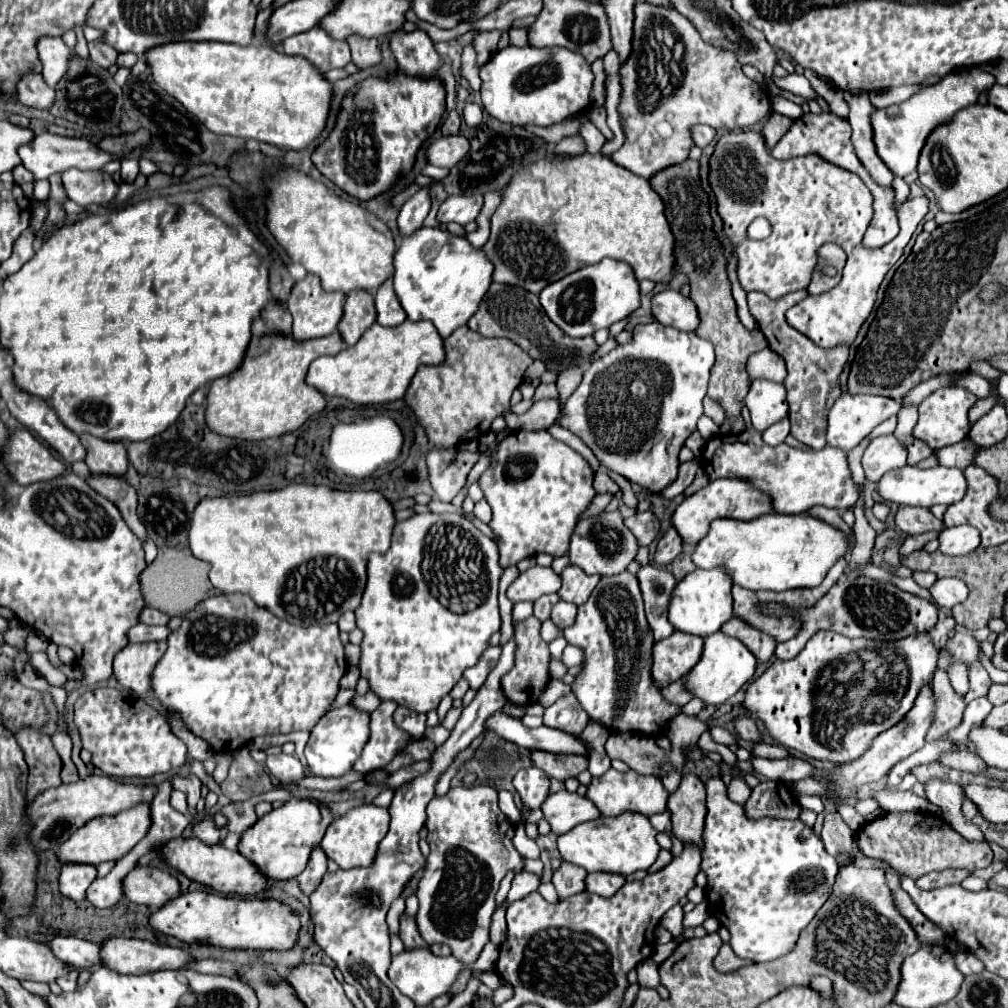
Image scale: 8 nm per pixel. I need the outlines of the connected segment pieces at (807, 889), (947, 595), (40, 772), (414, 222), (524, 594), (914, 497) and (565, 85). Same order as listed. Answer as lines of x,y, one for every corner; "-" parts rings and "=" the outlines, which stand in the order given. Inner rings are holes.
710,777
706,781
708,793
708,815
702,833
702,865
700,869
708,877
706,885
706,903
708,911
720,925
726,925
730,931
730,945
734,953
750,961
772,961
788,953
800,931
812,921
816,911
826,903
832,893
834,877
838,873
838,863
832,855
824,851
820,837
812,827
800,819
748,819
744,815
744,805
734,803
726,795
726,787
720,777
=
948,577
948,579
938,579
930,587
930,593
932,593
932,597
936,599
936,603
940,607
950,609
950,607
962,603
968,597
968,587
960,579
=
22,729
16,733
16,739
20,749
26,751
26,763
30,767
28,799
32,801
42,791
50,787
58,787
62,783
60,781
62,761
52,745
52,739
42,731
=
424,187
402,205
398,215
400,235
412,235
412,231
424,227
424,219
428,211
430,211
430,197
428,197
428,187
=
534,565
528,571
520,573
518,579
508,587
508,599
516,601
536,601
546,593
556,593
560,589
560,575
552,567
=
902,467
902,469
894,469
890,473
886,473
880,483
878,483
878,491
882,495
884,501
894,501
898,505
918,505
918,507
932,507
932,505
952,505
960,499
964,499
968,489
966,477
962,469
956,467
930,467
930,469
916,469
916,467
=
512,47
498,51
480,69
482,79
482,105
484,109
508,123
516,125
554,125
588,105
594,73
580,53
566,51
564,47

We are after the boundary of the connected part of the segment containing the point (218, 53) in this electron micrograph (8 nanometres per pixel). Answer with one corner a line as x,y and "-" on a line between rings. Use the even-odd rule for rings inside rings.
182,41
166,43
146,53
154,81
172,97
176,97
200,123
204,123
212,133
232,135
242,139
256,139
262,143
276,145
280,149
306,149
314,143
326,129
326,119
330,115
332,85
320,69
312,67
300,55
284,55
268,45
248,45
240,47
234,43
216,41

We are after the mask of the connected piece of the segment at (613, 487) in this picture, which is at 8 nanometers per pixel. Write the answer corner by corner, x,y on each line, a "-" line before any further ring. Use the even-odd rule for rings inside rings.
598,469
594,475
594,489
598,493
618,493
618,485
608,477
608,473
604,469

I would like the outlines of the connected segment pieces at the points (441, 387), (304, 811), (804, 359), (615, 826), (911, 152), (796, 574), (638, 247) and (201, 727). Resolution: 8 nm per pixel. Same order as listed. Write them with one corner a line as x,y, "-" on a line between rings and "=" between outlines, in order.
468,327
456,329
446,341
446,359
440,365
420,365
404,395
406,405
414,411
418,425
426,431
432,447
456,447
464,441
478,439
490,429
490,423
510,407
512,391
522,383
532,357
510,339
488,339
=
290,799
280,809
272,809
262,815
252,827
240,835
238,851
258,867
258,871
268,879
294,879
298,877
310,857
316,843
322,841
326,827
332,823
334,815
324,807
324,821
320,813
320,803
314,799
=
806,289
786,293
778,299
770,299
762,291
754,291
754,293
748,293
748,307
758,323
758,329
766,335
770,349
776,351
778,355
782,355
786,361
788,377
786,377
784,385
788,391
788,405
790,405
790,425
792,425
790,435
796,441
808,445
810,449
822,449
822,447
826,447
824,433
826,433
828,409
842,395
838,375
842,373
842,367
848,359
848,345
840,343
840,347
828,347
828,349
816,347
816,343
812,343
812,339
808,339
806,335
802,335
800,331
796,331
794,327
788,325
788,321
784,317
786,311
806,297
808,297
=
624,811
618,817
600,817
596,821
576,825
572,831
558,837
558,849
564,861
584,867
588,873
606,871
630,875
638,869
648,869
656,861
660,851
656,833
658,831
650,825
646,815
640,815
638,811
=
972,67
970,69
958,69
950,75
946,75
940,83
924,89
922,93
910,97
908,101
904,103
898,103
898,105
890,105
886,109
874,109
872,111
872,131
874,131
874,145
876,145
876,153
880,155
880,159
888,165
888,169
896,175
896,177
906,177
908,173
912,173
918,165
918,155
920,155
920,149
924,145
924,139
928,137
928,133
938,127
940,123
946,123
950,121
950,117
976,103
978,101
978,95
992,87
996,83
996,79
978,69
978,67
=
768,513
752,521
714,519
708,535
696,545
692,561
700,569
726,567
734,585
746,589
786,591
796,587
816,587
838,559
850,559
854,545
854,537
836,531
836,527
812,515
=
584,121
580,135
586,141
588,153
578,157
548,155
548,159
518,171
504,189
504,199
492,215
490,239
482,247
494,265
492,279
498,283
524,287
538,295
548,283
554,283
556,279
562,279
580,267
600,263
604,257
612,257
632,265
638,281
650,279
654,283
670,283
676,275
674,235
668,227
662,199
650,187
648,179
626,171
606,155
590,155
600,153
602,145
606,143
596,125
=
224,593
224,595
216,595
210,599
204,599
202,603
198,603
190,613
186,613
186,617
182,619
182,625
178,631
174,631
168,637
168,649
164,653
164,657
158,661
154,675
152,675
152,689
154,689
154,697
168,709
180,713
182,721
186,723
186,727
202,737
204,741
208,741
212,745
212,749
216,753
230,753
240,749
242,745
246,745
248,741
252,741
258,735
272,735
272,733
292,733
292,731
310,731
318,719
326,713
330,701
336,697
338,693
338,683
342,679
342,675
346,673
346,659
344,659
344,645
338,639
338,625
336,623
328,623
328,625
310,625
310,627
300,627
300,625
292,625
284,619
278,619
276,615
272,615
268,609
258,607
248,595
242,593

